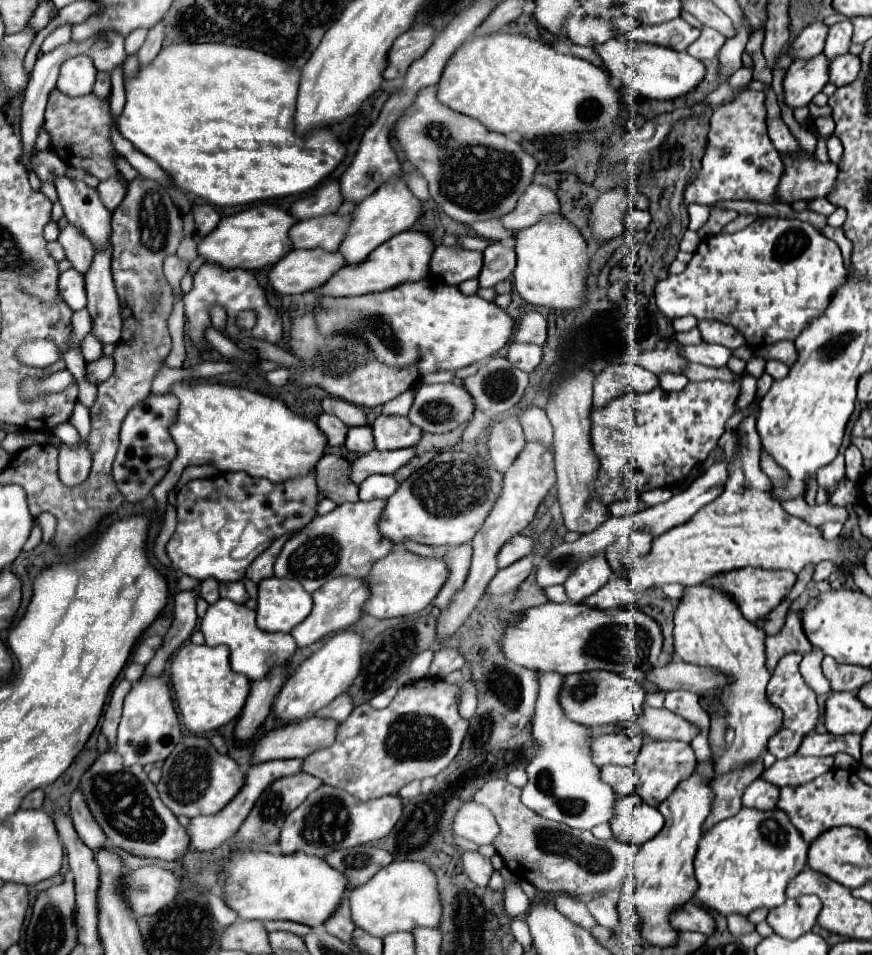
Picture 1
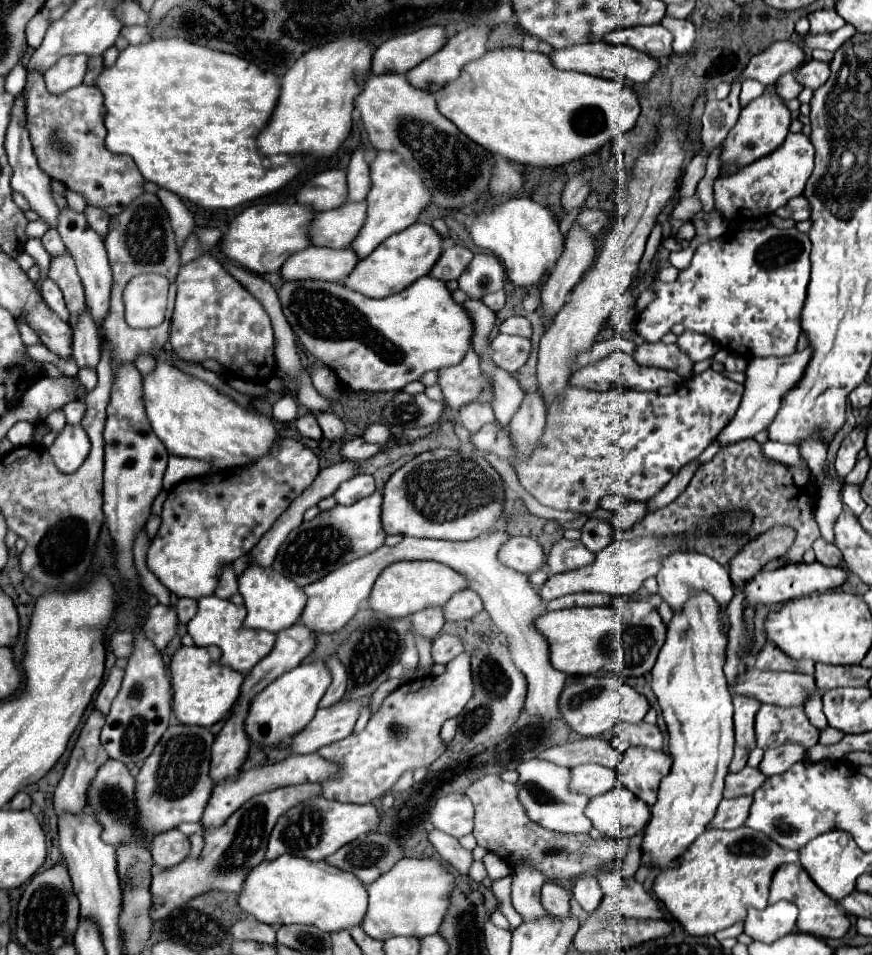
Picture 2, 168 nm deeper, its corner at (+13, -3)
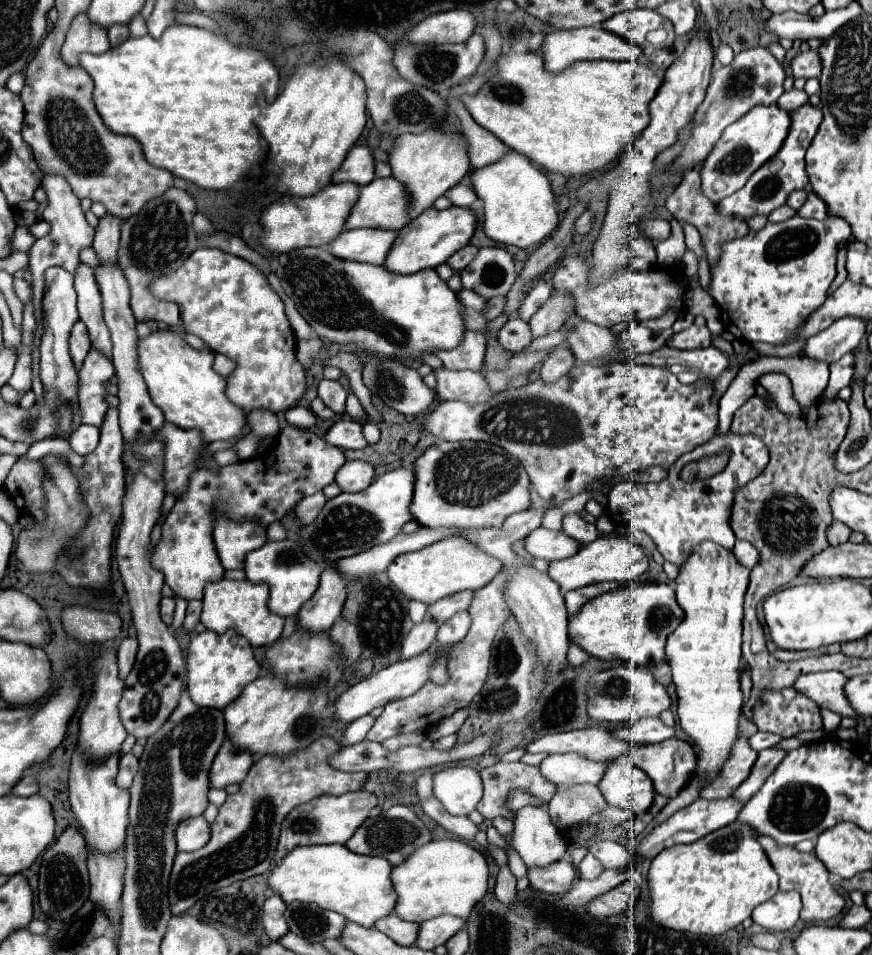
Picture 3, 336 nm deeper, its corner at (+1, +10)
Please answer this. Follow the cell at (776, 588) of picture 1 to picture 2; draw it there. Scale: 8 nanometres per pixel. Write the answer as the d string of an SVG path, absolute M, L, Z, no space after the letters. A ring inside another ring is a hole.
M819 561L813 563L793 563L793 565L785 565L773 571L761 571L755 575L753 581L749 581L745 585L745 597L747 597L747 605L775 605L775 603L785 603L789 599L797 599L815 591L829 591L835 587L841 587L849 577L849 571L843 567L827 567L821 565Z

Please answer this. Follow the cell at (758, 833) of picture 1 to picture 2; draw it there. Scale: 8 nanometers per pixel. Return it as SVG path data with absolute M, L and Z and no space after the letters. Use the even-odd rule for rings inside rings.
M739 827L733 831L705 831L685 853L681 855L681 861L677 861L675 867L669 869L659 869L655 881L653 881L653 891L657 899L663 903L663 907L669 911L669 915L679 921L685 933L691 937L703 937L705 933L715 935L721 929L727 929L739 921L745 919L747 909L765 909L767 907L767 897L769 897L769 881L775 873L777 867L785 863L797 863L799 853L785 851L777 843L773 843L765 833L757 833L749 827Z

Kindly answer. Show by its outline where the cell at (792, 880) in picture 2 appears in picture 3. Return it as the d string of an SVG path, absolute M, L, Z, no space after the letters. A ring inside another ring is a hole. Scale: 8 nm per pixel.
M761 836L759 838L763 850L767 852L767 858L771 860L771 866L775 868L775 872L779 874L779 888L781 890L797 890L803 898L803 910L801 910L801 920L805 922L819 922L819 920L829 920L835 918L843 912L845 908L845 900L843 896L831 886L829 882L829 872L825 868L825 864L813 854L803 854L797 852L793 846L781 846L777 844L773 838Z

